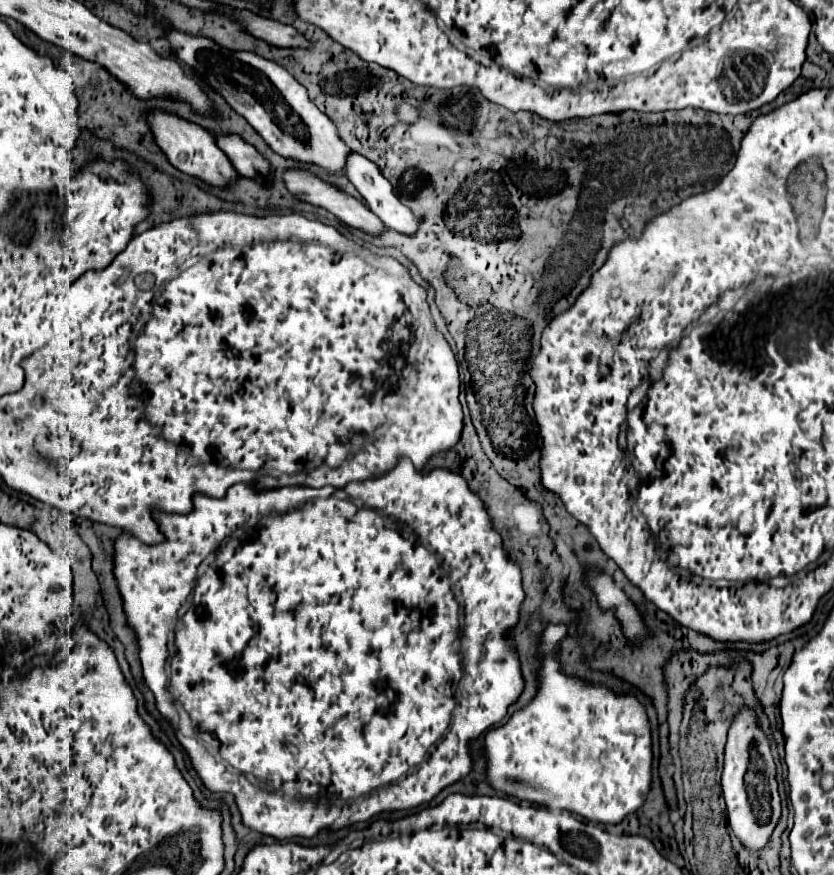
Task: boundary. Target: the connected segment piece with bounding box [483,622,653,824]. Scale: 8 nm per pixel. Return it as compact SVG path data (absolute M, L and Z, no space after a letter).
M549 622L543 630L539 646L539 660L543 660L539 668L537 694L525 708L513 712L507 724L491 728L485 734L485 776L493 790L499 790L511 798L525 800L551 810L567 810L591 822L619 824L625 816L637 812L647 802L651 792L653 746L647 708L635 694L617 694L609 686L593 684L583 678L571 677L561 672L558 661L560 642L567 634L567 624L563 622Z

